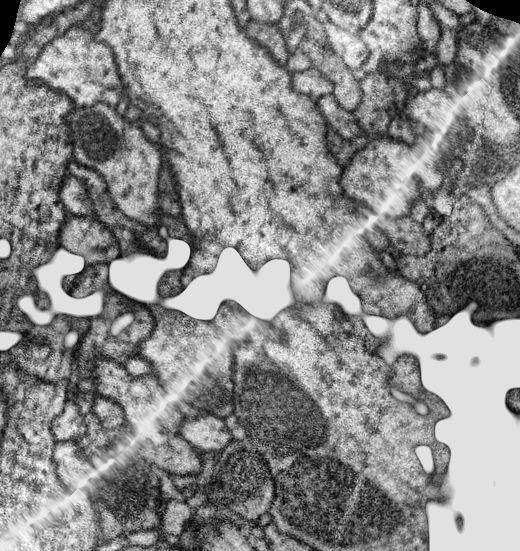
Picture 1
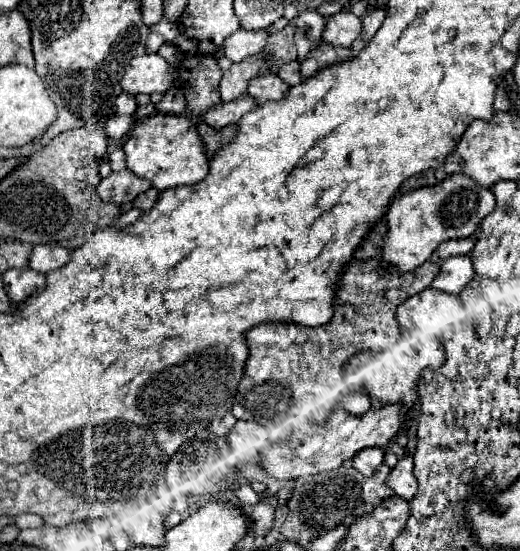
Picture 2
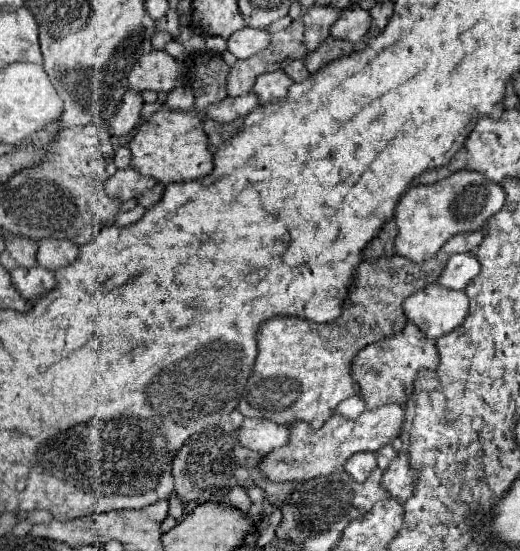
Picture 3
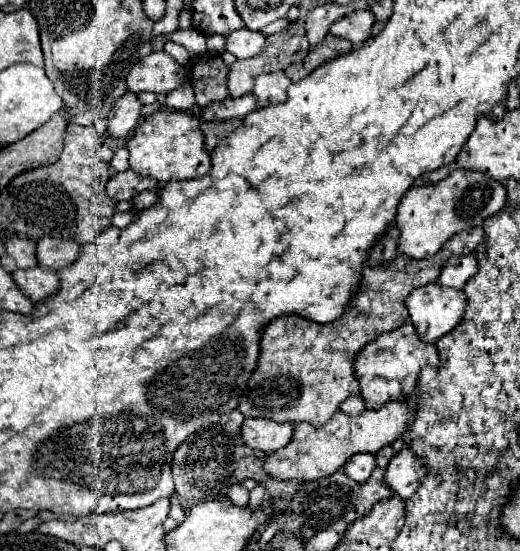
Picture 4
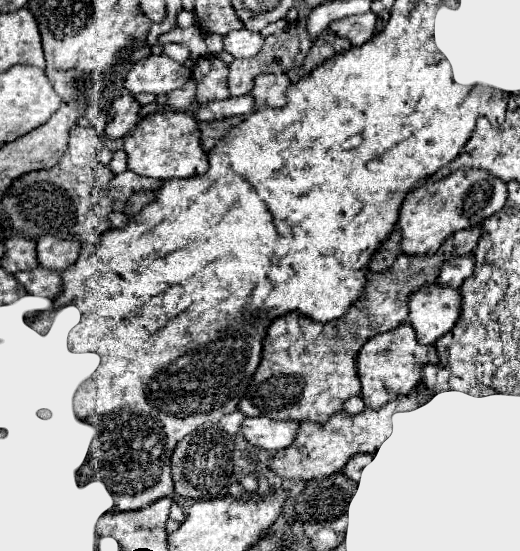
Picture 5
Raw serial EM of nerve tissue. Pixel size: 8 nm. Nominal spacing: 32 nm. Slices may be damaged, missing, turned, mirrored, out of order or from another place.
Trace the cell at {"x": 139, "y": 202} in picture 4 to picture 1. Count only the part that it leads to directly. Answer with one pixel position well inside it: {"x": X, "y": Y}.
{"x": 375, "y": 236}

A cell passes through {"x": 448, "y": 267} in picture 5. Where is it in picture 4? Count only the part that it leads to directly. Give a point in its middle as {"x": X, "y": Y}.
{"x": 461, "y": 269}

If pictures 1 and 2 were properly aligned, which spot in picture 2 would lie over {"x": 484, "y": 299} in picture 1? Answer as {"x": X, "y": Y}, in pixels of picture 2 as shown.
{"x": 29, "y": 220}

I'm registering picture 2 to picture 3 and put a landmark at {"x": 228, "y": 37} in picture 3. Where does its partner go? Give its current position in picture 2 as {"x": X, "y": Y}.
{"x": 221, "y": 41}

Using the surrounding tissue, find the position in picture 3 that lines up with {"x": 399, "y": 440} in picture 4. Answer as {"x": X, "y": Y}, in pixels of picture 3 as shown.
{"x": 399, "y": 440}

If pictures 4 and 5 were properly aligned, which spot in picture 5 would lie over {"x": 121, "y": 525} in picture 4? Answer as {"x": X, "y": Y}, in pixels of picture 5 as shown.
{"x": 121, "y": 525}

